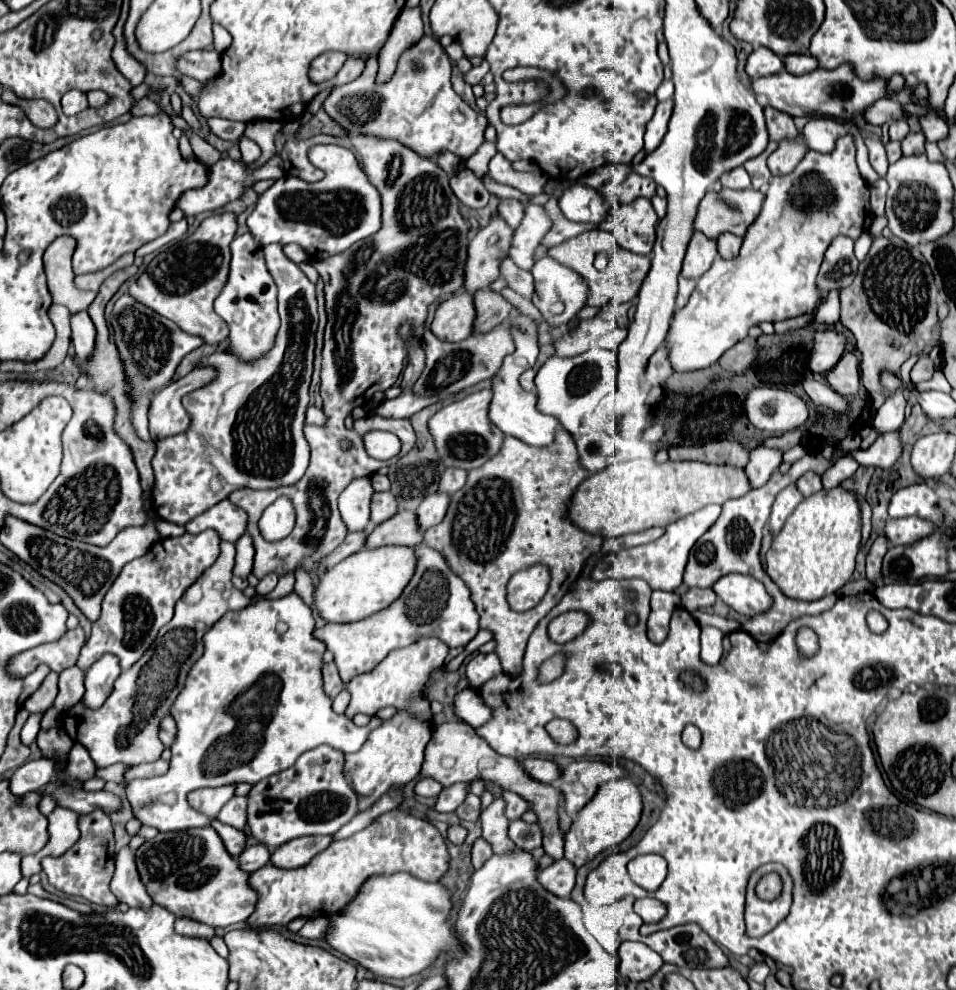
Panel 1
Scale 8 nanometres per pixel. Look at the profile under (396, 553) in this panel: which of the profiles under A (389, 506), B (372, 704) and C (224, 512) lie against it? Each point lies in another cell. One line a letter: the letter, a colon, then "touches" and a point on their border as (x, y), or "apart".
A: apart
B: apart
C: apart

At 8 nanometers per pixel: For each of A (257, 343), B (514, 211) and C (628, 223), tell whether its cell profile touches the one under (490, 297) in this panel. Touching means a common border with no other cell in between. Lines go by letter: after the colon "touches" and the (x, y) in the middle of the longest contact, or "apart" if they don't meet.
A: apart
B: apart
C: apart

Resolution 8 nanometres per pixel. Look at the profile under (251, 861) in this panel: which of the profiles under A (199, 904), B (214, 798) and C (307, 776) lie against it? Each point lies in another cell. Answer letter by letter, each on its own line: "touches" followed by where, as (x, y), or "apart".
A: touches (242, 867)
B: apart
C: touches (265, 845)

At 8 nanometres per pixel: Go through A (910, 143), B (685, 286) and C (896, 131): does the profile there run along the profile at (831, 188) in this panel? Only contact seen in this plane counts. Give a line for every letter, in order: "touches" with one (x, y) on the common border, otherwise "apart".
A: apart
B: touches (690, 295)
C: apart

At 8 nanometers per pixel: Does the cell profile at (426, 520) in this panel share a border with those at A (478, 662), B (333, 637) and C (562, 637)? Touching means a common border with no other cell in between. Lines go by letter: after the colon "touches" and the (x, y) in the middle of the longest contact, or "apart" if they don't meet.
A: apart
B: apart
C: apart

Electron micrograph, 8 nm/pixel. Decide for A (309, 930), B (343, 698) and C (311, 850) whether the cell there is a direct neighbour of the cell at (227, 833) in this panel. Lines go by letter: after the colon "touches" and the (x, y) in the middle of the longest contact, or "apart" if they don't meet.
A: apart
B: apart
C: apart

